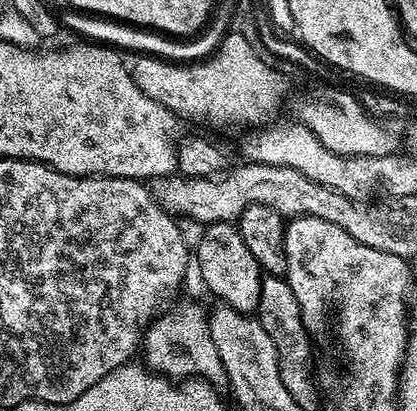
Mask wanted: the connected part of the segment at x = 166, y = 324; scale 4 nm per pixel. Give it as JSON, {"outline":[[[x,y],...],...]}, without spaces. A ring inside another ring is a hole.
{"outline":[[[183,304],[176,308],[175,317],[158,317],[160,332],[142,333],[141,356],[144,356],[146,367],[150,371],[168,378],[198,378],[216,386],[227,379],[223,369],[221,354],[217,354],[217,346],[213,346],[213,338],[209,334],[207,312],[197,304]]]}

